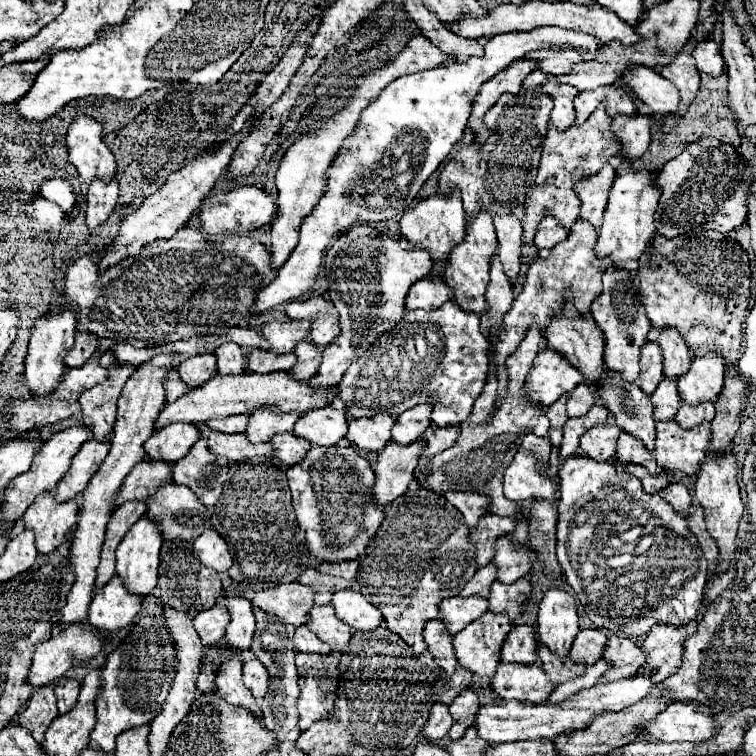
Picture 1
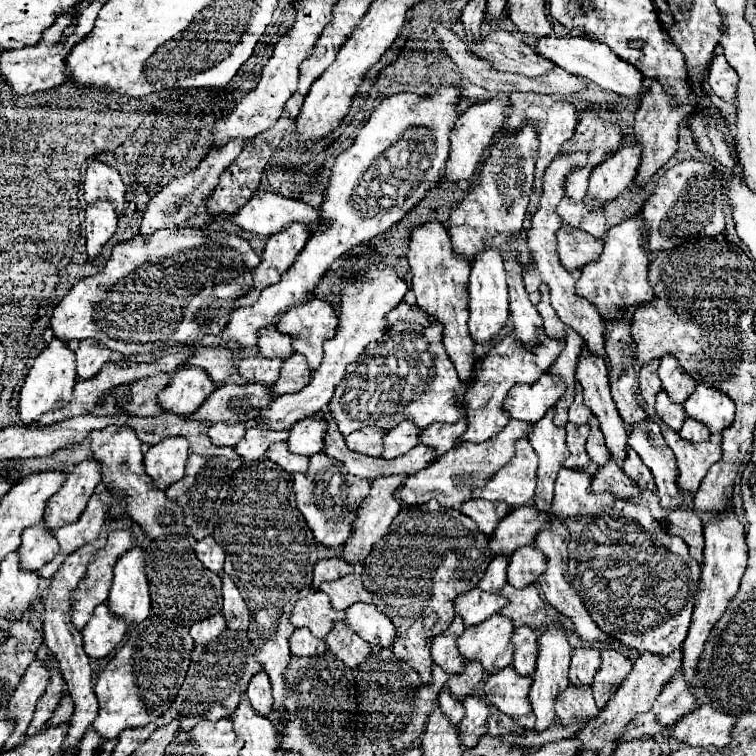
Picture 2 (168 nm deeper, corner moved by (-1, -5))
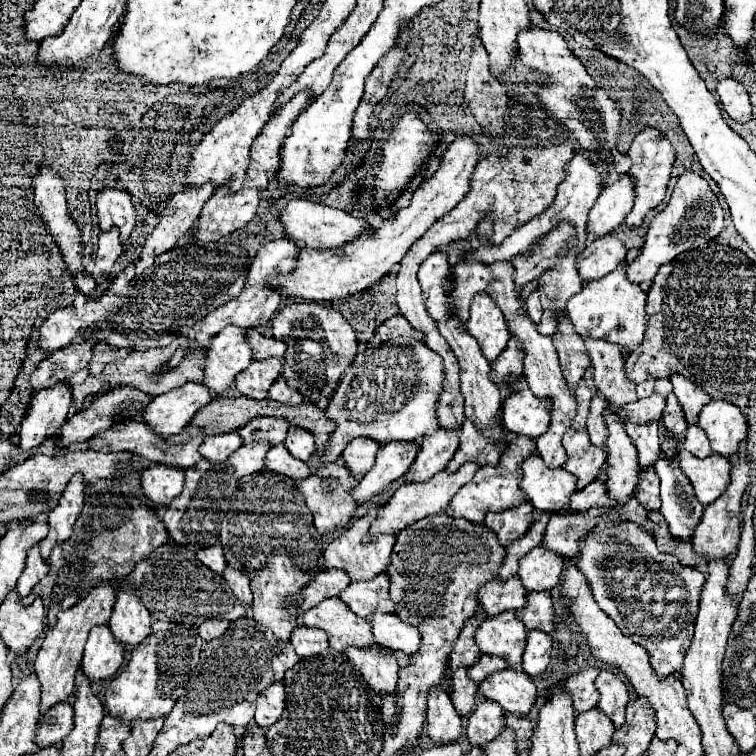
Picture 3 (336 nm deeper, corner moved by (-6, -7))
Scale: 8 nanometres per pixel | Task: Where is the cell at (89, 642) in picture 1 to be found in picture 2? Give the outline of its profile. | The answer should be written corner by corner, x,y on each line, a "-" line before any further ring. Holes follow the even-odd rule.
36,659
24,673
24,677
20,679
18,687
14,689
12,697
10,697
10,705
8,705
8,717
16,721
12,735
8,737
4,749
12,749
16,745
22,743
22,739
26,739
26,729
32,721
32,713
34,713
34,705
38,701
38,697
44,693
46,685
50,681
50,667
46,665
44,659

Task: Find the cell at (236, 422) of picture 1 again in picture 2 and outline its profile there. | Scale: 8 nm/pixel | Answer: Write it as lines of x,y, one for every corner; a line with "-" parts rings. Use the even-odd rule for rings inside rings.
214,423
210,427
210,439
214,445
238,445
238,441
244,437
246,425
224,425
224,423

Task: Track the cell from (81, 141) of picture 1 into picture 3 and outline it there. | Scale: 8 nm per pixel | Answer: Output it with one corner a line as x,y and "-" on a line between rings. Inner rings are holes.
103,189
97,195
97,215
101,231
111,231
113,227
119,231
121,239
127,241
137,225
137,215
127,191

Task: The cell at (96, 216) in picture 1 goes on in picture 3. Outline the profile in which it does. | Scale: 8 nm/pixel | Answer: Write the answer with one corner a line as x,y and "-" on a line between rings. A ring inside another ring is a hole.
107,231
99,235
97,257
95,257
95,267
93,267
93,279
97,283
103,283
109,279
111,267
121,253
123,253
123,245
117,231

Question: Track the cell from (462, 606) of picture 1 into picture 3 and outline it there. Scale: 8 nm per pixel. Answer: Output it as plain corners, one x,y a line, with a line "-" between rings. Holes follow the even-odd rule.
511,577
507,581
493,579
491,583
479,589
479,603
485,609
487,617
495,617
503,611
517,611
525,607
527,591
519,583
519,577

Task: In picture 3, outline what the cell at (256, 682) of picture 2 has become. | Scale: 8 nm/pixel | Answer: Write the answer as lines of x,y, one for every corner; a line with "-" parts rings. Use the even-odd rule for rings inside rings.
273,683
257,699
255,723
259,727
267,729
267,727
271,727
273,723
279,721
283,709
285,709
285,689
283,689
283,683

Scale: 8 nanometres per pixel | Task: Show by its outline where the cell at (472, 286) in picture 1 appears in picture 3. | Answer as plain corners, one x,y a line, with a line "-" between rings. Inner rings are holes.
475,295
471,303
471,317
467,321
467,333
477,339
485,359
493,363
509,341
509,329
497,303
487,295

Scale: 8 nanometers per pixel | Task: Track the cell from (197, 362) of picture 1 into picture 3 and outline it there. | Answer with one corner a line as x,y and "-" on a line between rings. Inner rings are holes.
185,383
163,395
157,395
143,411
141,421
147,423
159,437
171,437
181,433
195,411
211,401
211,393
201,383

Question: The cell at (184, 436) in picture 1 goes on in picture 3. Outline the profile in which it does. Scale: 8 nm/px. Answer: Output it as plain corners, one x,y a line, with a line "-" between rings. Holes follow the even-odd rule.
165,465
145,469
141,471
141,489
157,509
169,507
171,499
183,491
183,471

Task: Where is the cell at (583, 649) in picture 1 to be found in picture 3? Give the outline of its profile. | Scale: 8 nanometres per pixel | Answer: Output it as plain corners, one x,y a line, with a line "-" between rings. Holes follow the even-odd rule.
585,669
579,675
573,675
565,681
567,691
571,691
575,715
589,711
591,707
597,707
599,703
599,691
595,689
595,677
599,675
599,669

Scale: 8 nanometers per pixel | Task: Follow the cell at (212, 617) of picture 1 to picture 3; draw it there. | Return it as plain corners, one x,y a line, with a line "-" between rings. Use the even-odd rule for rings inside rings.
207,619
205,623
199,625
199,635
209,641
209,639
215,639
215,637
221,637
229,627
229,621
225,619

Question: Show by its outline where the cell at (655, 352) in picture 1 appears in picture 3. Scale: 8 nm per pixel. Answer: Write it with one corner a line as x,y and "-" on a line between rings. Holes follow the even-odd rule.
653,393
647,399
641,399
637,403
629,403
623,405
615,411
615,415
621,419
621,409
625,413
625,419
631,419
631,423
651,423
651,421
659,421
661,413
665,407
665,397

